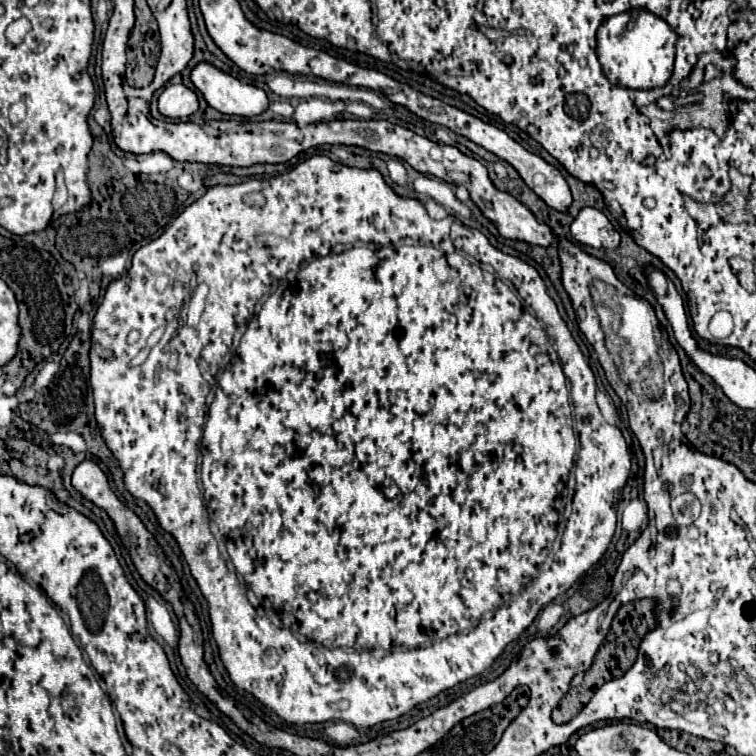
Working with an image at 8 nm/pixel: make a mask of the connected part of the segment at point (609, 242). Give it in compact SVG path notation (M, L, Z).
M594 207L580 209L570 225L570 231L578 243L596 249L616 249L620 245L620 233L614 229L608 217Z

